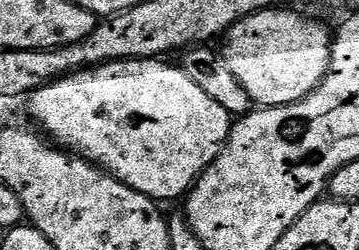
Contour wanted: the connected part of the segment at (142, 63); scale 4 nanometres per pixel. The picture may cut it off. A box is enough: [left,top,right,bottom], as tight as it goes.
[26,58,234,201]

